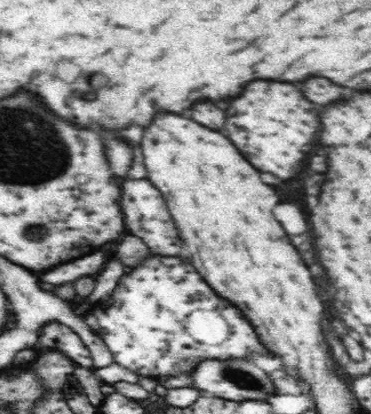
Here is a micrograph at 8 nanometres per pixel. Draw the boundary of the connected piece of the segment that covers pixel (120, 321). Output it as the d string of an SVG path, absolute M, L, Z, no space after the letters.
M167 256L147 258L143 266L139 264L137 270L121 278L111 296L111 306L101 308L101 314L85 316L87 326L113 352L115 362L145 376L163 372L178 376L187 374L189 366L199 362L197 356L201 360L243 356L261 346L261 339L241 310L215 296L189 262Z

